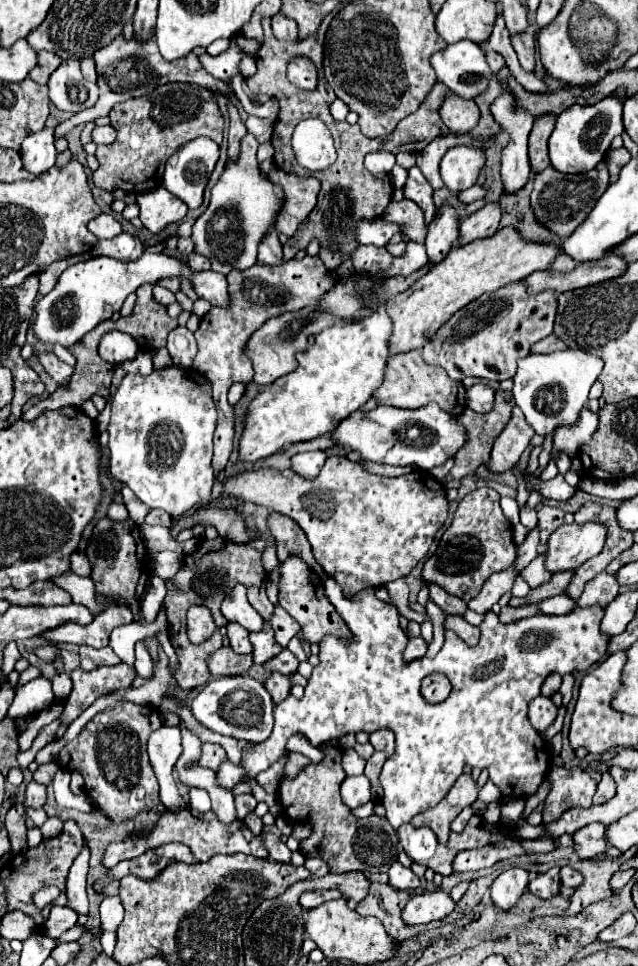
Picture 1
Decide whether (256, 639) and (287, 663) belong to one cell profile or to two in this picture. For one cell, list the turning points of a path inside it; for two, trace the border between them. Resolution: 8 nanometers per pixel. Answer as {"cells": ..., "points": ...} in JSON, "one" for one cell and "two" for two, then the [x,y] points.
{"cells":"two","points":[[263,665],[265,662],[267,662],[267,660],[271,660],[271,658],[274,658],[276,655],[279,655],[285,648]]}

